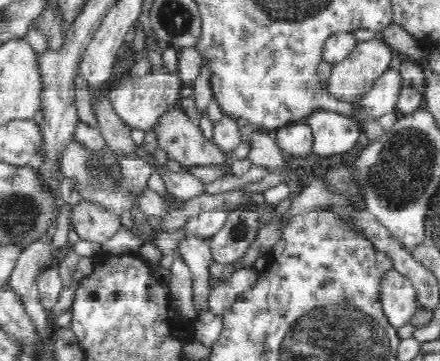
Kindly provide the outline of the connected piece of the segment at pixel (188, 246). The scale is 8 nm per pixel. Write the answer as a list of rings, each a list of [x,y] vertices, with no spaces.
[[[187,237],[179,244],[179,256],[187,263],[193,277],[193,302],[197,314],[208,311],[211,277],[209,267],[212,259],[210,241],[207,238]]]

